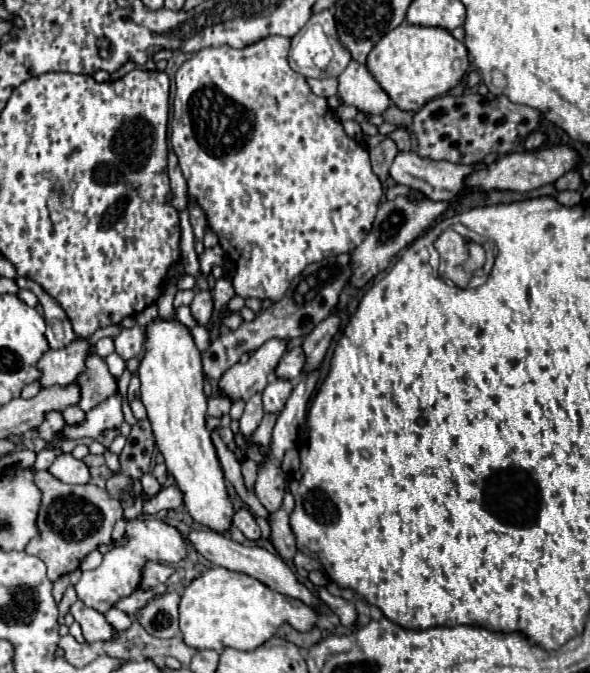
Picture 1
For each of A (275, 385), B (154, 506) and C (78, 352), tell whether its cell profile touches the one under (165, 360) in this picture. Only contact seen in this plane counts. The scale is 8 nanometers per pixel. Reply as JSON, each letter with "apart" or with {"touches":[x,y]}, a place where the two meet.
{"A":"apart","B":{"touches":[181,492]},"C":"apart"}

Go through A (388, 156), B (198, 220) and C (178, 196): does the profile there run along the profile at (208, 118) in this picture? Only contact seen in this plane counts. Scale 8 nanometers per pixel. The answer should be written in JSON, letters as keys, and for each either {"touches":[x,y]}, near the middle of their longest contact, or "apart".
{"A":{"touches":[372,168]},"B":{"touches":[202,209]},"C":{"touches":[181,172]}}

